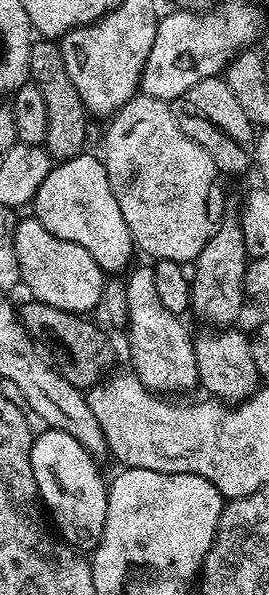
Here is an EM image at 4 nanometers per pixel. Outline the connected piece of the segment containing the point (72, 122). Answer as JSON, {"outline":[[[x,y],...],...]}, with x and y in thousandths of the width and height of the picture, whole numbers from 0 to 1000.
{"outline":[[[126,69],[108,128],[145,148],[160,168],[175,168],[175,229],[160,240],[167,250],[201,269],[271,266],[305,257],[320,250],[316,217],[327,215],[335,200],[323,197],[309,168],[294,168],[294,155],[249,123],[249,108],[234,108],[234,87],[208,69]]]}

